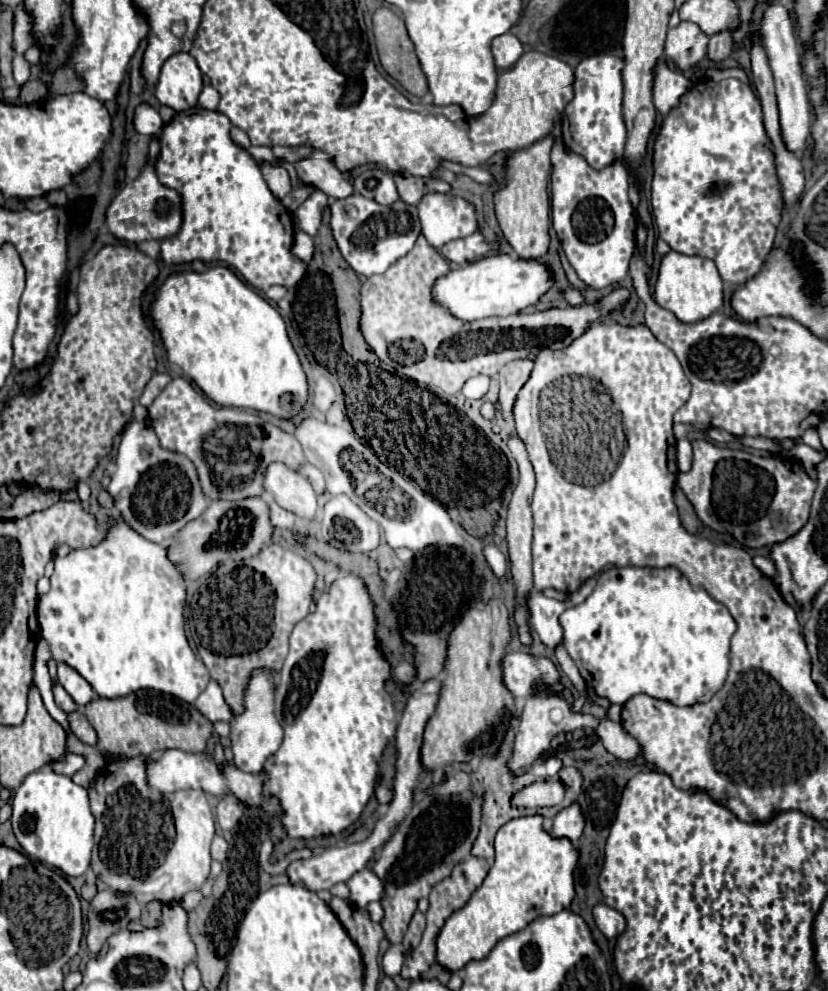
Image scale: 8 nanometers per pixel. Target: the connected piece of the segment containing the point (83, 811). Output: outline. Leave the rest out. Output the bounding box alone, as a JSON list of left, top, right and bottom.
[11,770,95,876]

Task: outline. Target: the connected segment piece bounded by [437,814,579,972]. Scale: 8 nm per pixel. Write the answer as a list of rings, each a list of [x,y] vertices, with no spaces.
[[[521,816],[509,820],[495,836],[495,864],[469,902],[451,914],[437,938],[437,960],[449,970],[461,970],[471,960],[483,960],[505,936],[523,930],[539,916],[569,908],[575,896],[573,870],[577,848],[569,838],[555,838],[543,828],[545,818]]]

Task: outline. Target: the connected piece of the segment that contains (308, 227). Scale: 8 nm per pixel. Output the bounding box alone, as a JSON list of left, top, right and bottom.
[297,190,328,236]

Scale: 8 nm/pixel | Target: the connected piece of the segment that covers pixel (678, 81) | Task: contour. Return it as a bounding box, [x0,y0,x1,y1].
[653,58,691,114]

